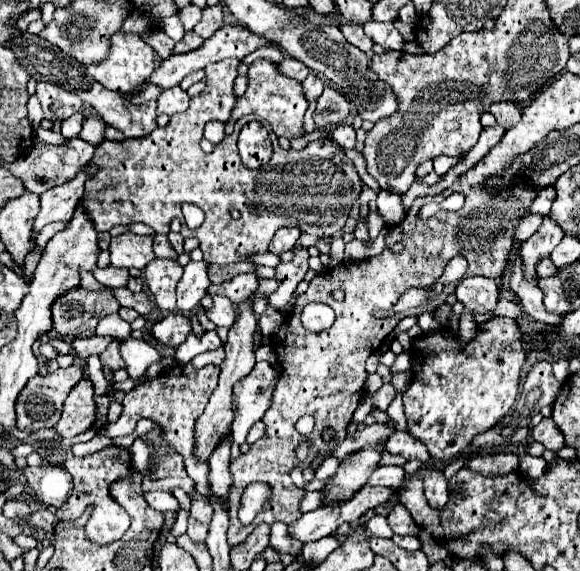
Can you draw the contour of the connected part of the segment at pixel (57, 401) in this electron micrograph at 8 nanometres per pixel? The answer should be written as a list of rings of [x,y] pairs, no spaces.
[[[72,364],[68,368],[58,368],[54,374],[46,374],[46,376],[38,374],[32,380],[28,380],[28,384],[22,388],[20,396],[16,398],[16,426],[26,432],[34,432],[40,428],[52,428],[56,424],[56,420],[60,418],[60,408],[62,408],[68,392],[82,378],[84,378],[84,368],[80,364]]]

